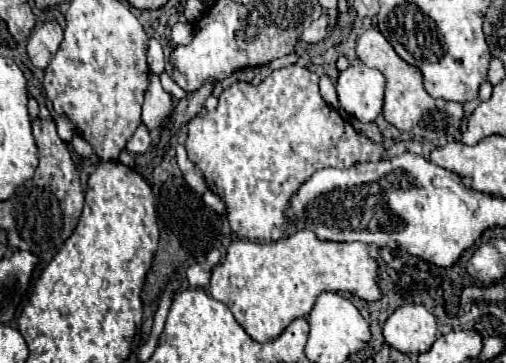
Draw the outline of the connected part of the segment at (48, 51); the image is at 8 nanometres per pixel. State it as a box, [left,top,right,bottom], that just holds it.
[26,21,62,69]

